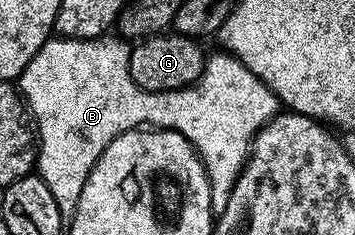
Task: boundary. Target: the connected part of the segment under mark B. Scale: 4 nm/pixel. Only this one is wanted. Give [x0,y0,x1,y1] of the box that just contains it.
[19,36,279,215]

